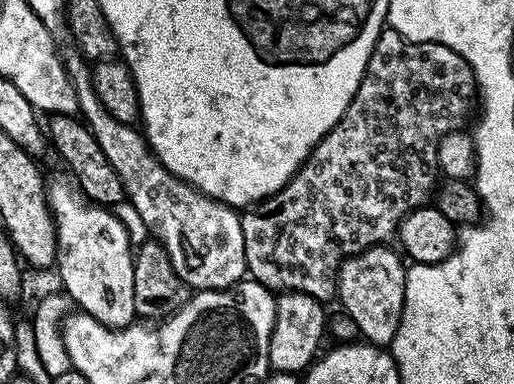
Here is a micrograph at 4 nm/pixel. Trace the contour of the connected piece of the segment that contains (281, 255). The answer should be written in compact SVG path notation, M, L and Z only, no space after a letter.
M385 27L374 42L374 50L368 59L362 82L358 86L350 106L342 114L340 121L312 147L312 152L305 158L303 166L293 174L290 182L286 182L286 186L282 186L282 190L278 190L272 196L266 197L265 200L259 200L256 204L243 209L240 225L242 226L242 242L246 250L247 275L258 281L262 286L273 290L310 294L310 298L321 302L328 302L331 296L333 299L338 292L340 265L349 256L357 256L359 252L365 252L367 248L387 245L388 239L391 236L393 239L397 235L400 221L408 213L413 212L416 208L425 207L433 199L438 183L436 145L448 132L454 132L465 127L464 119L468 116L468 107L471 104L473 107L477 92L476 75L472 72L472 67L458 53L450 50L450 46L431 44L430 42L414 42L408 40L402 34L398 34L393 28Z

